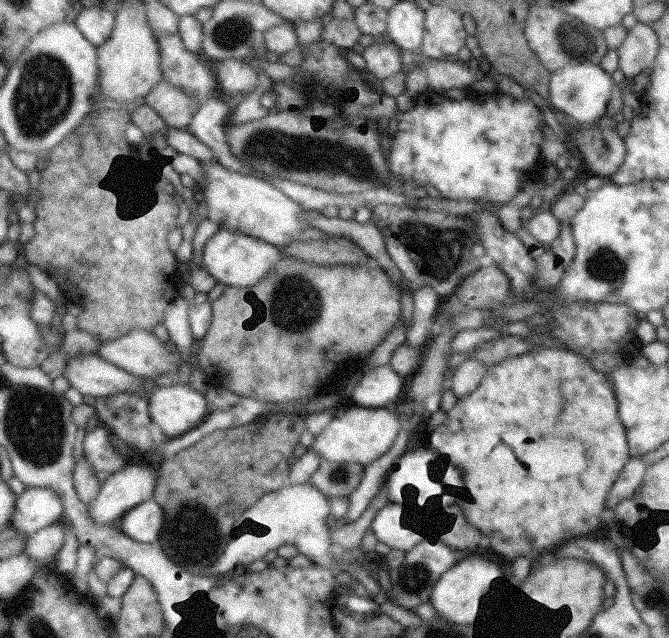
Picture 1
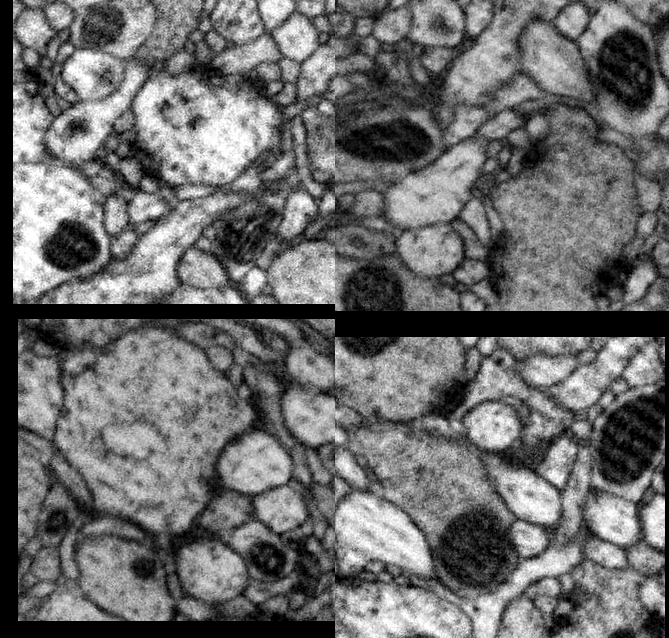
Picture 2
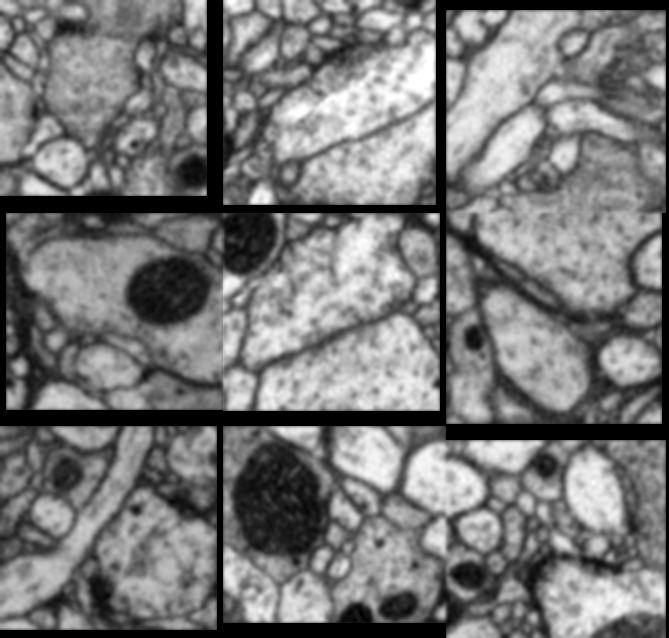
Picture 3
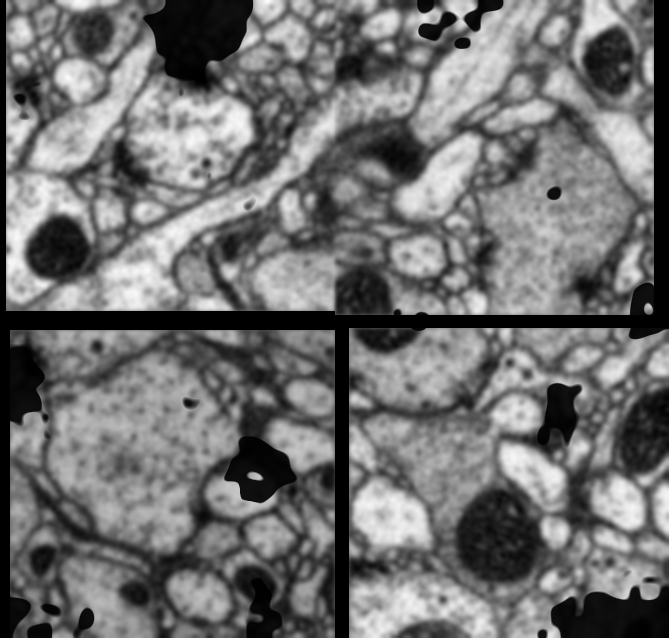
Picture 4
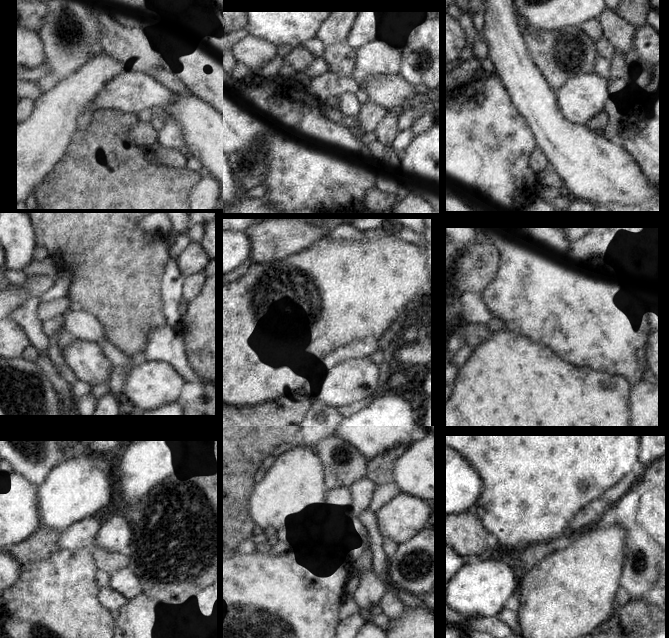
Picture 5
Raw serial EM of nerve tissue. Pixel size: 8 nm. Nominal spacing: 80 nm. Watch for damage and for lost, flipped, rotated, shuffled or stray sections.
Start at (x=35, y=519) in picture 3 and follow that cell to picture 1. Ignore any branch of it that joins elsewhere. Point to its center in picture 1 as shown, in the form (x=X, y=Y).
(x=581, y=91)

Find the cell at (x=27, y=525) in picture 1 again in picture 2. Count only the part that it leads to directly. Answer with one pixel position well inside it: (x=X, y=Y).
(x=607, y=517)

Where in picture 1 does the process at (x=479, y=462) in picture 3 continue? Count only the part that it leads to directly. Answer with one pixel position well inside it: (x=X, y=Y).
(x=362, y=436)

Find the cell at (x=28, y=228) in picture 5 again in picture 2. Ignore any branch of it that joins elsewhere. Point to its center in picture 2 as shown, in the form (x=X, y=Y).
(x=642, y=272)

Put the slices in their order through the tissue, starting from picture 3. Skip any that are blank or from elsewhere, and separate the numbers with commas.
3, 5, 4, 2, 1

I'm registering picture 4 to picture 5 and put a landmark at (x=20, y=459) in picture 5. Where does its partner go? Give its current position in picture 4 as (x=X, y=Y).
(x=657, y=458)

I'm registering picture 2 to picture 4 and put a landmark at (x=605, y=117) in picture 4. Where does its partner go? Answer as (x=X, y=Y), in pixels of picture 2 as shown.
(x=621, y=112)

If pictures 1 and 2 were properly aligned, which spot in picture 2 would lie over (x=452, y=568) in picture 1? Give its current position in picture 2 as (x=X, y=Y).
(x=233, y=551)

